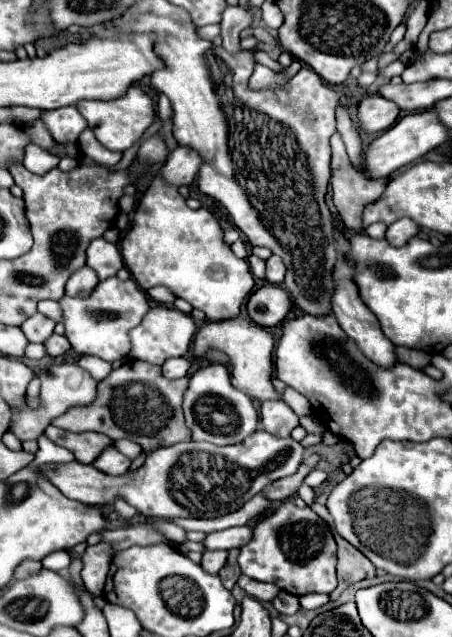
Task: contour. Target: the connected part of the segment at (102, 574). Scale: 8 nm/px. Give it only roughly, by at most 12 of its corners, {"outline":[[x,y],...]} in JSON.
{"outline":[[106,543],[82,555],[82,581],[100,597],[112,561]]}

